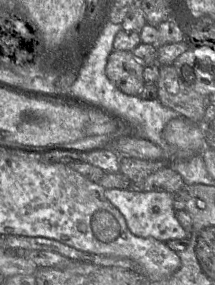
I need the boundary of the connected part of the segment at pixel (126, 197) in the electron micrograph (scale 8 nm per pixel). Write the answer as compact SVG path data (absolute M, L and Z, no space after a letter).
M131 187L129 189L106 189L105 196L121 212L129 230L135 236L154 238L165 243L187 236L175 216L173 197L168 192L143 191Z

